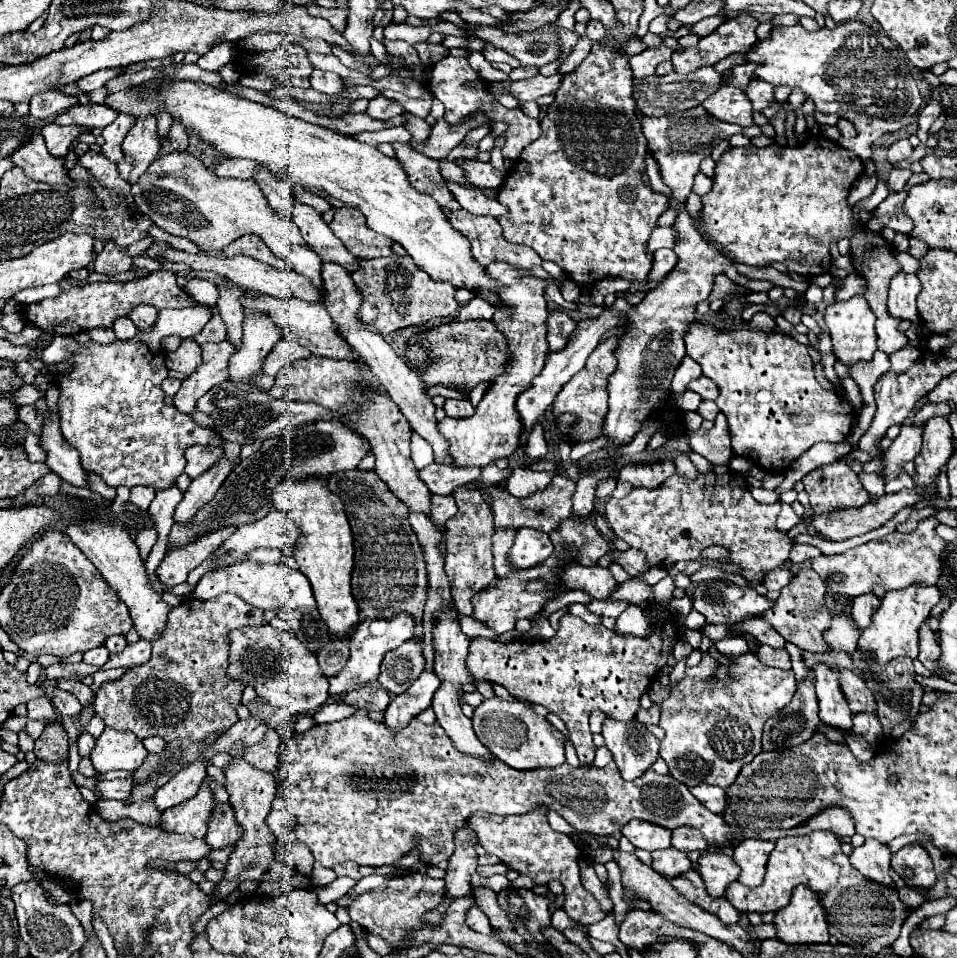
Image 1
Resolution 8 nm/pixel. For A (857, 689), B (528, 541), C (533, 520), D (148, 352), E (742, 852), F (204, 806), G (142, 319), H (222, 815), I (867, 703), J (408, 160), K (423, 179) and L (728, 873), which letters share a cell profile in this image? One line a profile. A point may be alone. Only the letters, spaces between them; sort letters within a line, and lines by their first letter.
A I
B
C
D
E
F
G
H
J K
L

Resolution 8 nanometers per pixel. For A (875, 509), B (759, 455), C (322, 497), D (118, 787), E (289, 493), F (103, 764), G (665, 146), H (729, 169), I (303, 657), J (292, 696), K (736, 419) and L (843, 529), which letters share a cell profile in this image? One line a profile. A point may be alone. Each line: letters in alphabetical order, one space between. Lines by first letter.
A L
B K
C E
D
F
G
H
I J

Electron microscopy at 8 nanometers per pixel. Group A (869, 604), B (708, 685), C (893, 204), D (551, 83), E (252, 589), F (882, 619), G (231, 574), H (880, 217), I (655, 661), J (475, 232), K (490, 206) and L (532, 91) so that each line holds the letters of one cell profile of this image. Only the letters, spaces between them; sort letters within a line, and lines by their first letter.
A
B
C H
D L
E G
F
I
J
K

